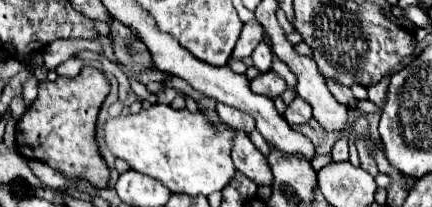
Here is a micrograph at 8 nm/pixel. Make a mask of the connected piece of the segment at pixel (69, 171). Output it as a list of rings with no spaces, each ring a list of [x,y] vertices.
[[[83,66],[75,78],[59,76],[55,82],[39,82],[37,100],[17,122],[17,152],[29,160],[49,164],[67,178],[83,178],[95,188],[105,188],[109,170],[95,144],[95,120],[107,94],[107,78],[93,66]]]

